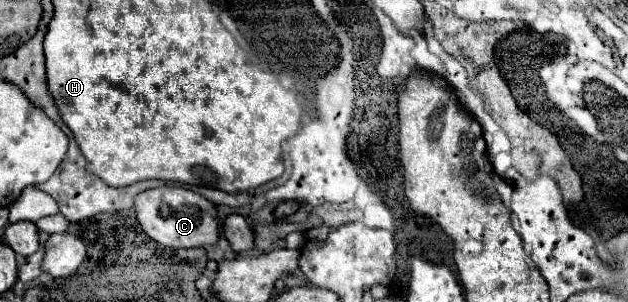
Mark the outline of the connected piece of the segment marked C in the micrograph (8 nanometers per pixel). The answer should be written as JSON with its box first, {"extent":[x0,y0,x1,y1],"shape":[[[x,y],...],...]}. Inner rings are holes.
{"extent":[135,187,219,249],"shape":[[[159,187],[147,189],[135,197],[135,217],[141,229],[157,243],[169,249],[181,247],[205,247],[215,245],[219,239],[217,209],[203,195],[197,195],[185,187]]]}

